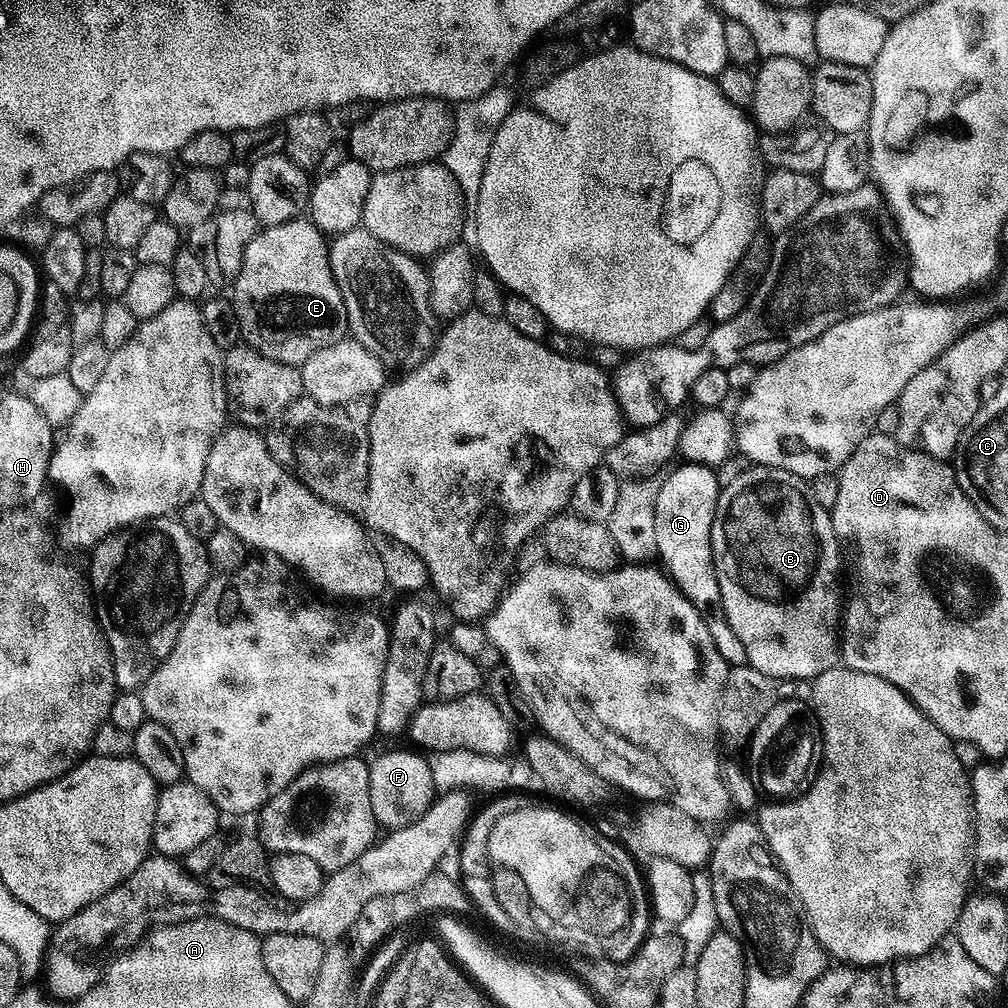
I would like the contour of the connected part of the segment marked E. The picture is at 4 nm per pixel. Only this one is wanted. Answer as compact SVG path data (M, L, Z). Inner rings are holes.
M308 218L287 220L284 224L257 231L250 246L246 246L242 270L236 275L230 293L243 343L249 348L256 348L266 354L266 358L299 366L314 354L314 350L334 346L334 342L349 335L346 306L330 270L328 245L325 233Z

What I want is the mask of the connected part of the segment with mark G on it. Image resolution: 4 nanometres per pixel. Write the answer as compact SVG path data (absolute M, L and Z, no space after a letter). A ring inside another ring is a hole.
M684 462L681 465L681 468L673 467L667 473L669 476L660 480L658 506L654 506L654 526L658 530L656 556L661 560L659 563L668 579L690 602L690 606L700 612L702 622L709 625L718 616L718 603L722 600L710 542L722 484L716 481L717 473L707 464Z

